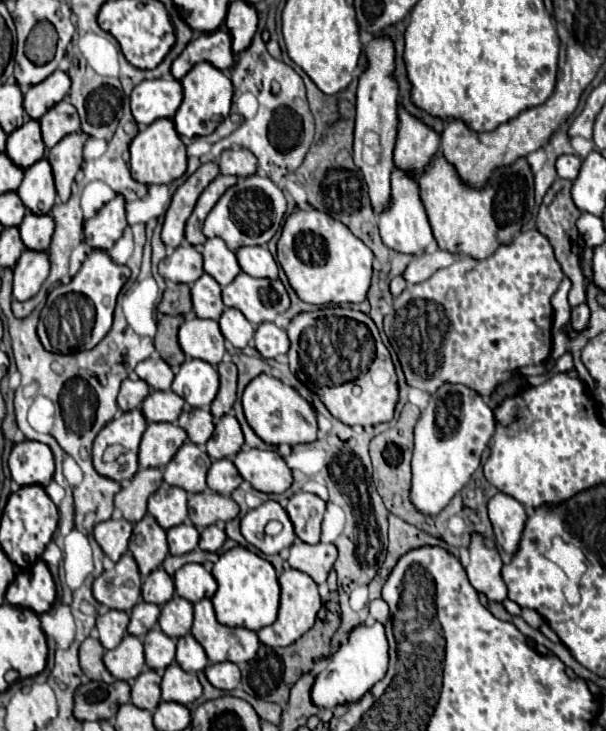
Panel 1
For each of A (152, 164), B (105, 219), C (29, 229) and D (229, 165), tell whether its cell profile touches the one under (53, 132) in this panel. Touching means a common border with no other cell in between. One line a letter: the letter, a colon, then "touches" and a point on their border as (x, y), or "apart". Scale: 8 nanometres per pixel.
A: apart
B: apart
C: apart
D: apart

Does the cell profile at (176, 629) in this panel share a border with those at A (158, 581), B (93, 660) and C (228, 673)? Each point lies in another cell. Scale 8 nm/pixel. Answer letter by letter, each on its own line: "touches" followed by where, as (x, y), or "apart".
A: touches (168, 600)
B: apart
C: apart

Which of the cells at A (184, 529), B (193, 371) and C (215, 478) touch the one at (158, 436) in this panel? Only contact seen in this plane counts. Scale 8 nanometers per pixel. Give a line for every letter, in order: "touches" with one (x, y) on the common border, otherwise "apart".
A: apart
B: apart
C: apart

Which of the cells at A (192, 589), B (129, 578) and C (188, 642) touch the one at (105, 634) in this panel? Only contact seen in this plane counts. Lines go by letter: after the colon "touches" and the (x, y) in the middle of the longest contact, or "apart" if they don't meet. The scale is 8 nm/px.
A: apart
B: touches (118, 610)
C: apart

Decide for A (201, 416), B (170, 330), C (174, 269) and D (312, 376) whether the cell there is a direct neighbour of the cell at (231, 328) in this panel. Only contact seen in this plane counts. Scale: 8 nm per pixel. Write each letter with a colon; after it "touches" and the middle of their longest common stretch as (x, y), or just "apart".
A: apart
B: apart
C: apart
D: apart

